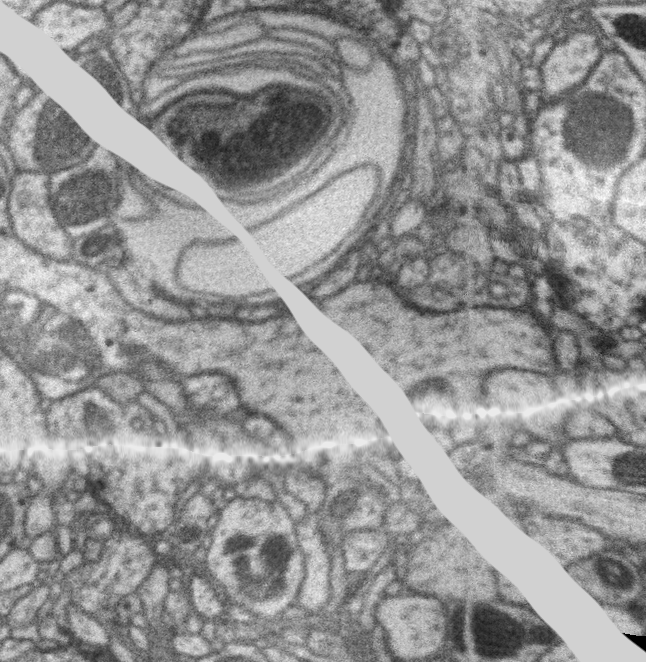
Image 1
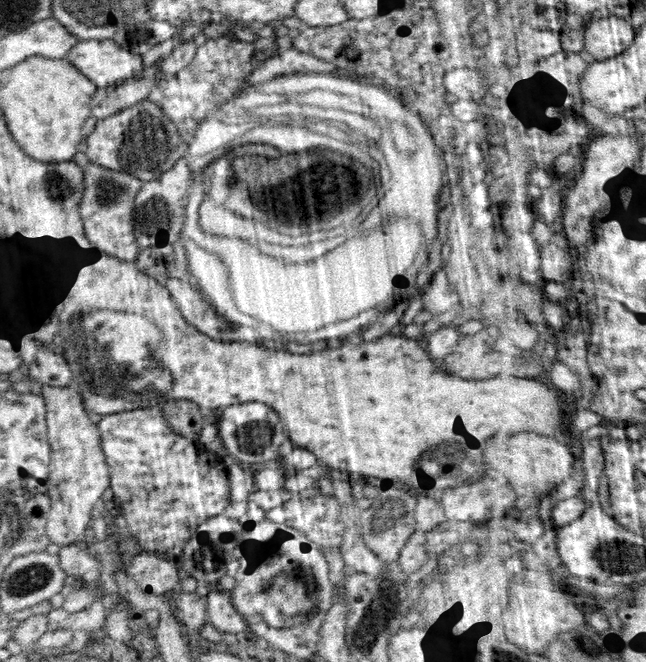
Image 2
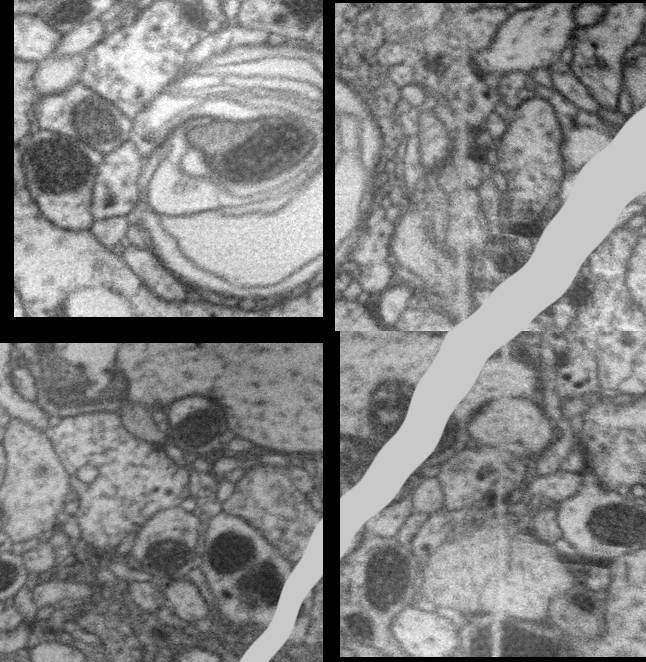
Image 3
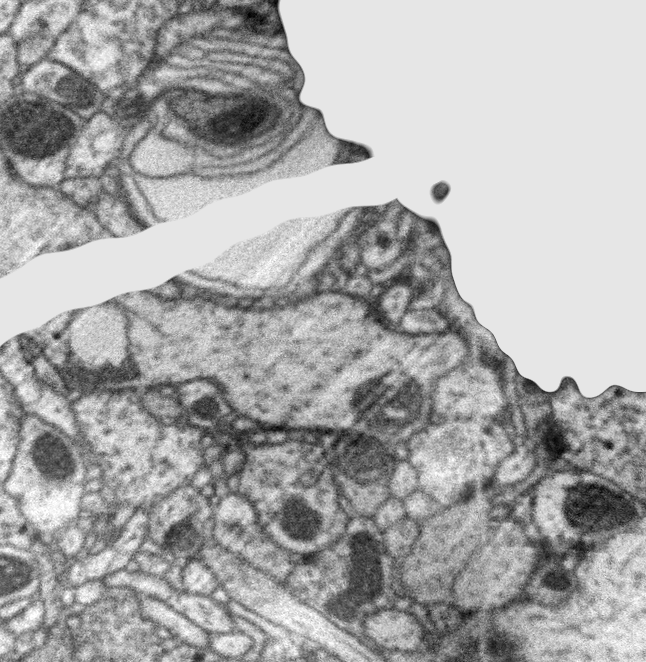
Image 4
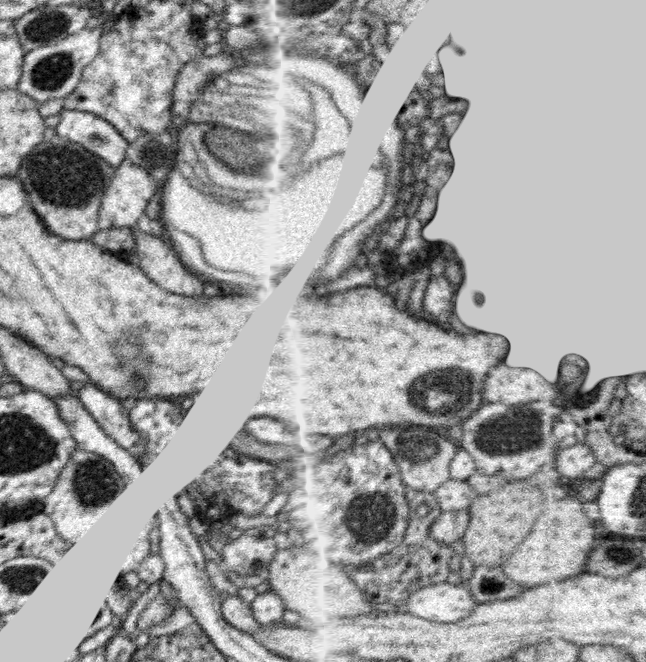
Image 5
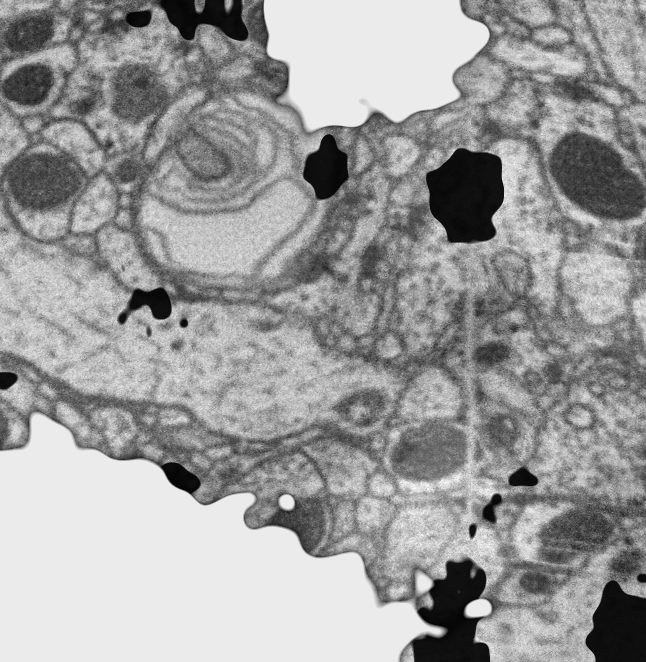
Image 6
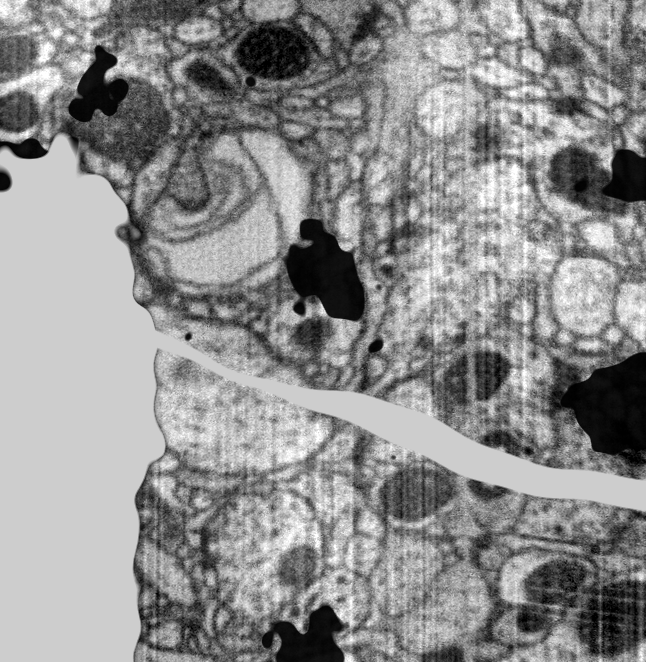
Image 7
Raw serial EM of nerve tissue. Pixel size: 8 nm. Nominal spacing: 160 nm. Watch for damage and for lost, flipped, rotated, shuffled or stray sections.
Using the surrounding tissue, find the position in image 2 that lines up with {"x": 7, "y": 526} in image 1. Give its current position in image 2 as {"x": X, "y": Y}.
{"x": 31, "y": 534}

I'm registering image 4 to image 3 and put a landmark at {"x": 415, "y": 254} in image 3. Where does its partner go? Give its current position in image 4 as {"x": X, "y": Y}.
{"x": 427, "y": 250}

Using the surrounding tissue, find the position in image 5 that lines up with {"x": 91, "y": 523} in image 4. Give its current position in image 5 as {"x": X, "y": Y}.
{"x": 167, "y": 555}

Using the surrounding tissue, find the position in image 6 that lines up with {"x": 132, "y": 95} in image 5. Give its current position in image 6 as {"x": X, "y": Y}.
{"x": 120, "y": 106}

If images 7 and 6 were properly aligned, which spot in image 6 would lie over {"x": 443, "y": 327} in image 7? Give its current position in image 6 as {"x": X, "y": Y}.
{"x": 443, "y": 313}

